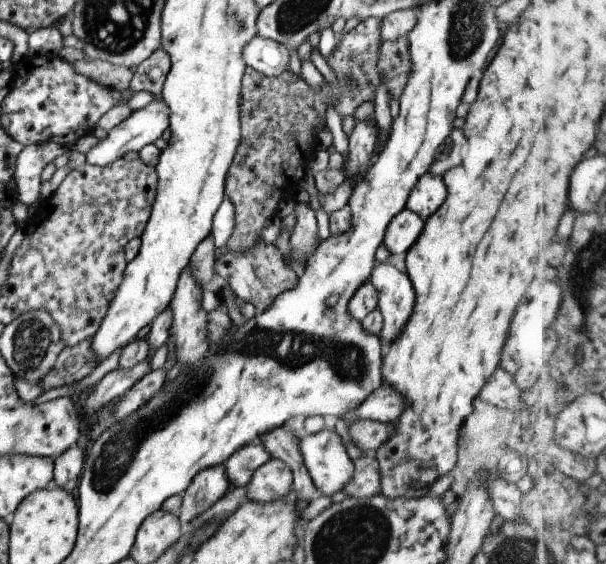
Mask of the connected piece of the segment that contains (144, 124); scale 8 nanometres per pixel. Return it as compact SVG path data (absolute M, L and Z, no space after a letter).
M153 99L146 108L136 110L130 114L124 122L120 122L118 126L115 126L107 132L104 140L99 140L98 144L86 152L86 162L88 164L96 166L106 166L115 160L120 159L126 152L136 150L137 152L148 146L148 144L154 144L158 138L160 138L163 132L168 129L170 124L170 108L164 100Z

